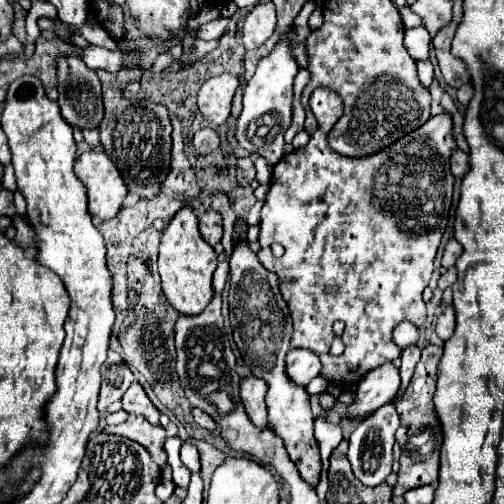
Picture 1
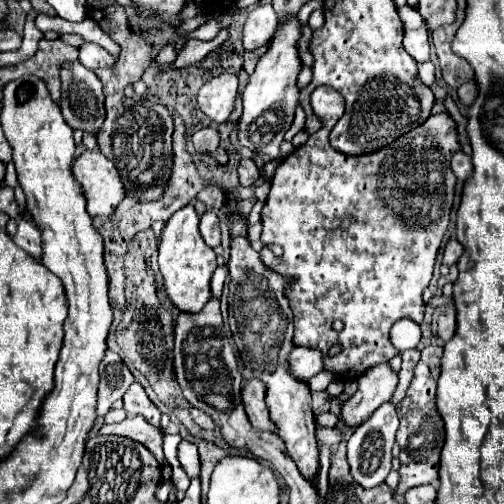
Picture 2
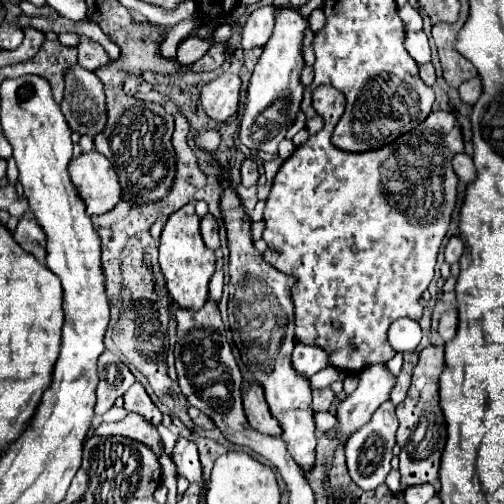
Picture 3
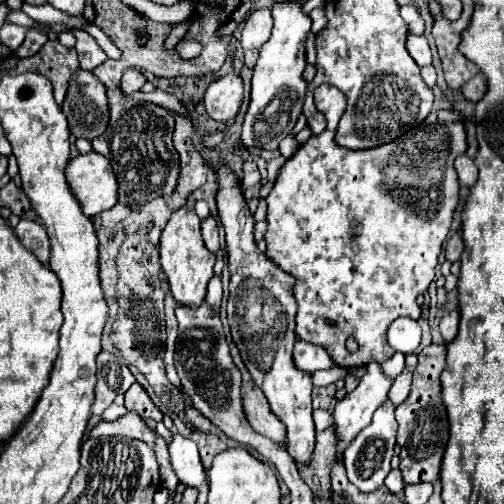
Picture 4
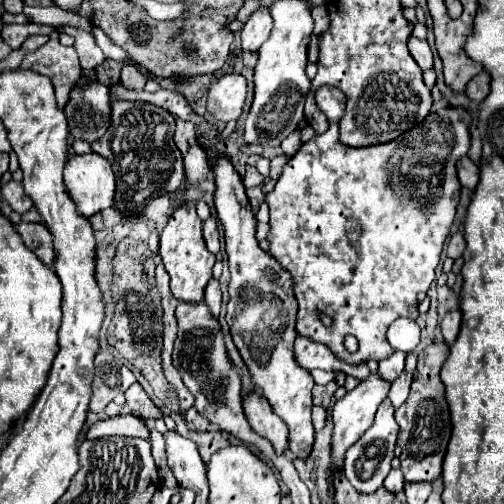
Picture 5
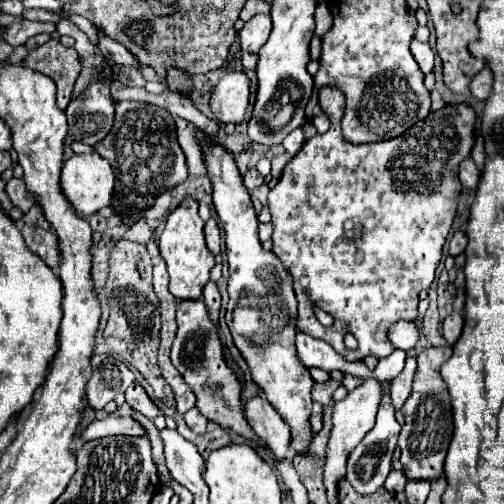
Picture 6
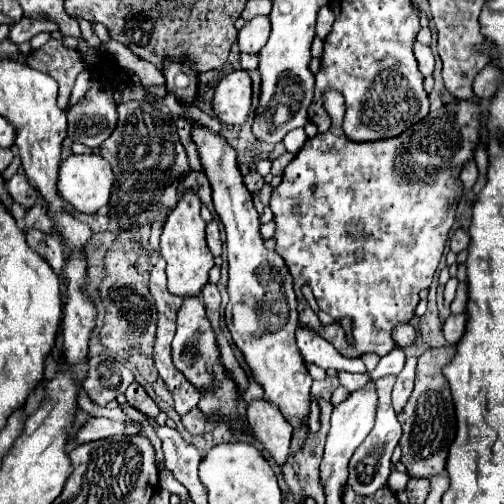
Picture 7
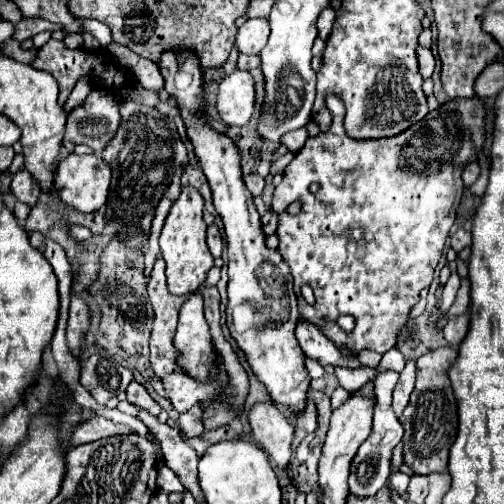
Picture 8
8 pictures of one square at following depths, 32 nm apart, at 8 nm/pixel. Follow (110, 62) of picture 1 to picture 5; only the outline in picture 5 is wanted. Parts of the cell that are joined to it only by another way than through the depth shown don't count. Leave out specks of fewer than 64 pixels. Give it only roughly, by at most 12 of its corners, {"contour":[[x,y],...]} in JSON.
{"contour":[[62,24],[60,34],[76,40],[74,48],[82,68],[100,66],[106,60],[94,38],[84,30]]}

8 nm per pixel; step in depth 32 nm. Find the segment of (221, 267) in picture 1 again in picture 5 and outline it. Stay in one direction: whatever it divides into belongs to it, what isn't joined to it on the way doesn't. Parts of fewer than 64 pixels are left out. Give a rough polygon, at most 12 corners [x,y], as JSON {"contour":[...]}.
{"contour":[[210,280],[204,290],[204,302],[214,318],[220,314],[222,292],[218,280]]}

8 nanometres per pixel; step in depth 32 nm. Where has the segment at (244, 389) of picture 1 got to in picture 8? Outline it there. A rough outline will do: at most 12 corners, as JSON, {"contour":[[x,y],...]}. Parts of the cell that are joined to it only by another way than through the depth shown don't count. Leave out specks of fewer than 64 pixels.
{"contour":[[274,404],[252,406],[254,440],[280,470],[294,454],[294,426]]}

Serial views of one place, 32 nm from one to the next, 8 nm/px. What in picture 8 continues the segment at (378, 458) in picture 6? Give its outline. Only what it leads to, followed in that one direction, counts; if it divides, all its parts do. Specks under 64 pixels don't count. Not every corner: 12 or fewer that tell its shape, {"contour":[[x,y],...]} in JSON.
{"contour":[[398,372],[376,376],[374,424],[350,468],[350,492],[374,496],[404,430],[392,410]]}

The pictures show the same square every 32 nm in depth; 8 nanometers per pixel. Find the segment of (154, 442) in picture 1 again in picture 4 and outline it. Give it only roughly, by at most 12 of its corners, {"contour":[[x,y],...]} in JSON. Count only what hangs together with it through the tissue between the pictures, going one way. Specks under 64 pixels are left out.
{"contour":[[136,414],[98,422],[90,438],[126,436],[148,444],[154,432]]}

